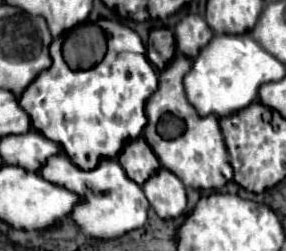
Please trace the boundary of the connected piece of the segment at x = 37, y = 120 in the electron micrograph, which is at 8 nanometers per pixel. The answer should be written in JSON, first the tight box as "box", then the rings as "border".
{"box":[19,19,158,169],"border":[[[99,19],[97,25],[105,31],[109,47],[99,65],[87,71],[71,71],[62,56],[64,37],[58,37],[49,48],[53,65],[41,71],[19,99],[33,127],[59,143],[81,169],[95,169],[103,159],[117,157],[129,141],[141,135],[147,123],[145,99],[157,89],[158,75],[147,59],[146,46],[139,35],[109,19]]]}

